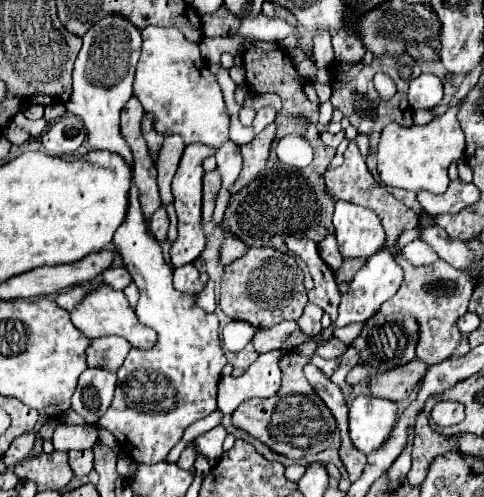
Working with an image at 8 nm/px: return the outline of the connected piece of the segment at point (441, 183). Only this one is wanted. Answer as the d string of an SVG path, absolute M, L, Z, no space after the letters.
M459 105L448 108L446 114L438 116L434 122L426 126L410 126L402 128L398 124L388 124L378 142L378 176L384 186L396 186L412 192L428 190L434 194L446 192L450 178L448 166L452 160L460 160L464 156L464 136L458 124Z

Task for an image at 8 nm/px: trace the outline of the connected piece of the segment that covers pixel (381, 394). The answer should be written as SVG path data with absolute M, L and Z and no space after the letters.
M412 360L410 364L404 364L390 372L378 374L370 382L370 394L378 396L378 398L394 400L394 402L404 400L424 380L426 372L428 372L428 364L424 364L422 360Z

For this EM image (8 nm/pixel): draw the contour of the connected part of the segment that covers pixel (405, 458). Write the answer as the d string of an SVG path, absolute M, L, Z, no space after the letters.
M410 428L410 440L408 440L408 446L404 448L404 452L396 458L396 462L388 468L388 478L400 478L400 476L404 476L408 470L410 470L410 452L412 452L412 434L414 434L414 430Z

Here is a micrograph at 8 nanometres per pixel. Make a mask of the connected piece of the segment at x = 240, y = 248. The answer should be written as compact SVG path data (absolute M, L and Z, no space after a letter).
M224 232L224 244L220 250L220 264L228 264L230 260L234 260L236 256L242 256L242 252L246 252L248 246L244 246L240 240L234 240L234 236L228 236L228 232Z

